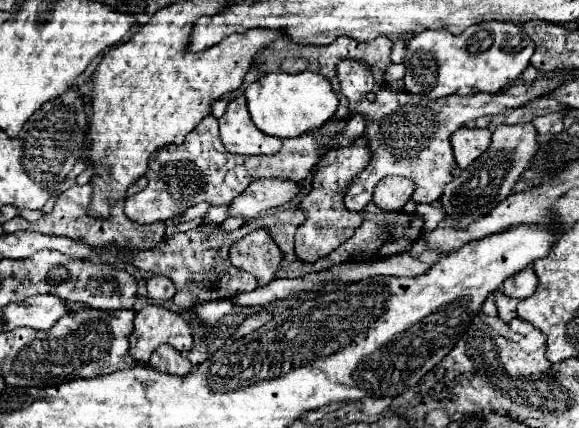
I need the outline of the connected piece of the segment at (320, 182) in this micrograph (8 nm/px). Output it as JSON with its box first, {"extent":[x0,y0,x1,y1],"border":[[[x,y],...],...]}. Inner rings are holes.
{"extent":[294,144,370,262],"border":[[[352,144],[346,148],[328,150],[320,162],[316,164],[316,172],[312,176],[312,188],[310,192],[298,202],[298,208],[306,214],[304,224],[296,230],[294,240],[294,252],[302,262],[316,262],[318,258],[326,258],[330,252],[334,252],[342,242],[346,242],[354,230],[362,224],[364,212],[352,212],[344,208],[342,194],[348,190],[352,180],[366,168],[370,160],[370,150],[360,144]]]}

